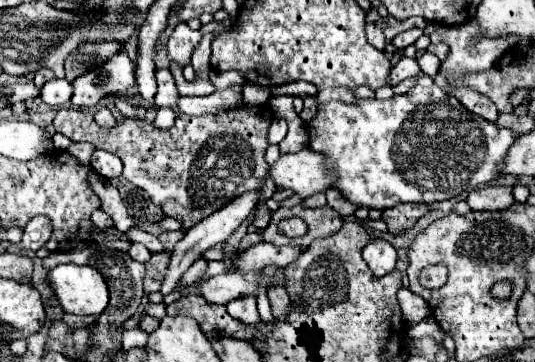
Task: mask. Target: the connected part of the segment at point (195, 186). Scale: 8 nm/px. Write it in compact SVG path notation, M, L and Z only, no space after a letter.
M238 105L232 111L224 111L218 115L176 115L176 123L168 131L158 131L154 125L146 125L144 119L126 119L116 123L112 129L102 129L94 123L92 111L76 111L76 109L60 109L54 117L56 131L64 133L72 141L88 141L96 149L112 151L124 163L122 177L134 183L136 187L144 189L150 199L160 205L166 217L174 217L182 223L182 233L192 229L198 221L206 219L208 215L222 209L232 199L248 193L258 191L266 181L268 163L264 161L264 151L268 147L268 127L274 115L268 105L252 107L252 105Z

